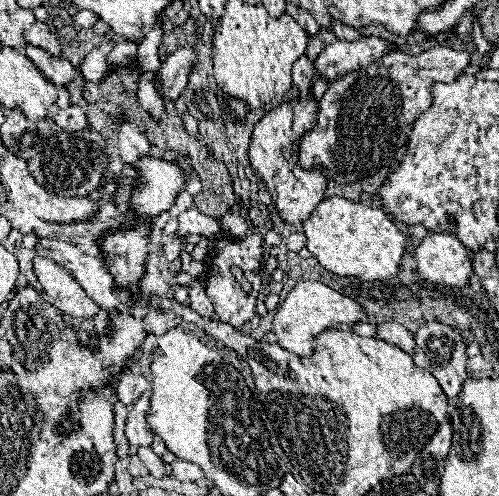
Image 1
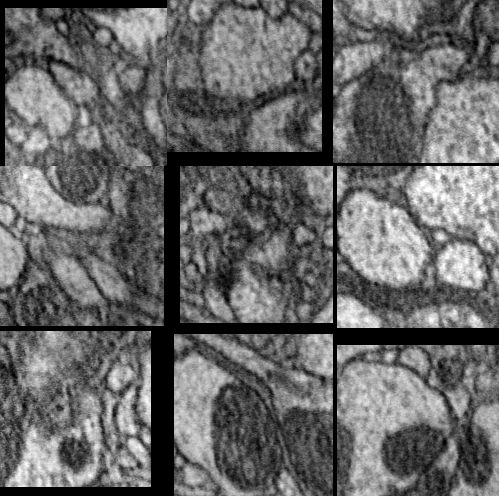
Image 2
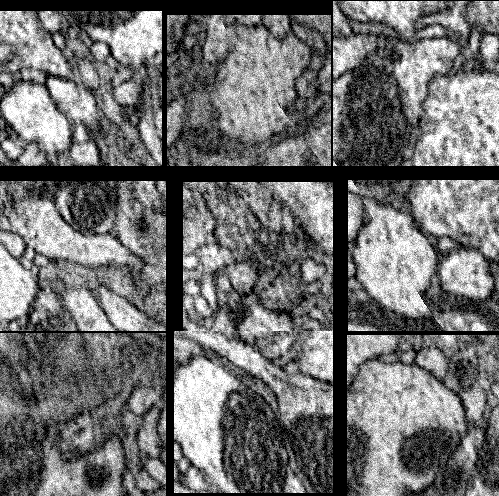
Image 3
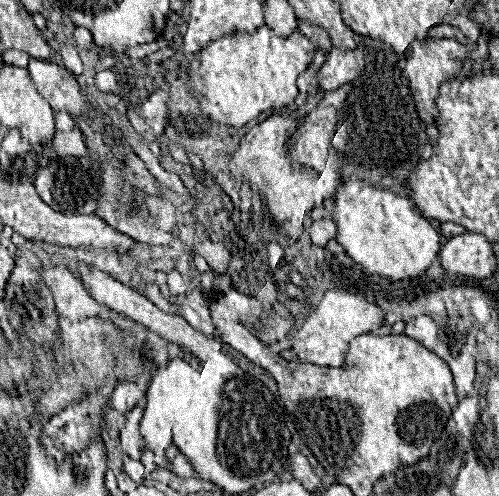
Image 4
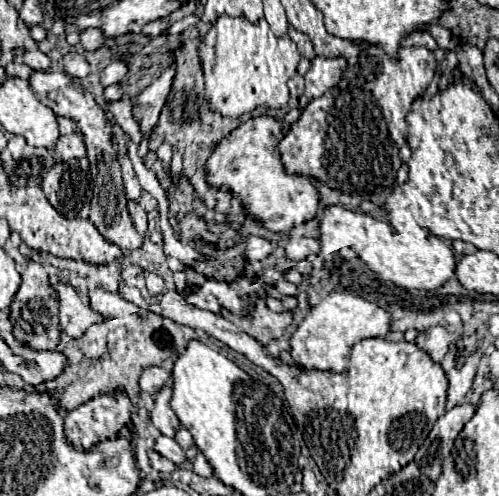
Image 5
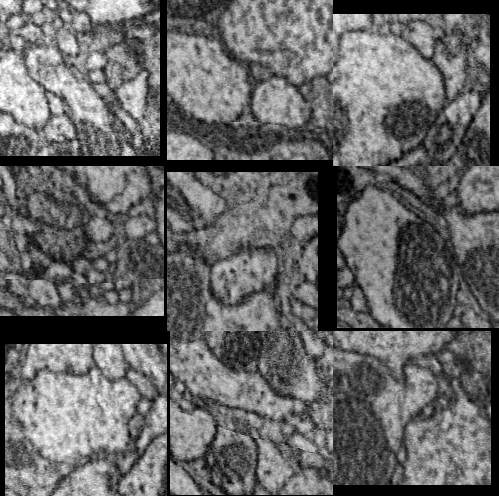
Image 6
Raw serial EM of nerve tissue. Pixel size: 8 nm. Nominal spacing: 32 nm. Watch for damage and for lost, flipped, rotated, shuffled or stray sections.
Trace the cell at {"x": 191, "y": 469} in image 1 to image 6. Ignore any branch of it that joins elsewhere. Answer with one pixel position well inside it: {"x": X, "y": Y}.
{"x": 358, "y": 302}

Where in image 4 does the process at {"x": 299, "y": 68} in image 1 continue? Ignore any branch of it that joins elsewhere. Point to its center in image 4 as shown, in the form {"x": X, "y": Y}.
{"x": 308, "y": 81}

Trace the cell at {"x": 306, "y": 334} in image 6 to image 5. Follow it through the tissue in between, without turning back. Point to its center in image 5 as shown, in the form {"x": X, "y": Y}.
{"x": 131, "y": 184}

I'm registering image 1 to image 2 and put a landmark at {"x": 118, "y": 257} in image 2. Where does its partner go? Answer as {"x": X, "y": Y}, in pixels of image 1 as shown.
{"x": 107, "y": 252}

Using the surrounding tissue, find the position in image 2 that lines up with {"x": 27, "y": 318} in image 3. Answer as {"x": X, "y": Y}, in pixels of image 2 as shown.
{"x": 18, "y": 287}

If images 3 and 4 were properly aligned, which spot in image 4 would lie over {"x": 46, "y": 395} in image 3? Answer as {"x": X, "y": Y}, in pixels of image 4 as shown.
{"x": 27, "y": 387}

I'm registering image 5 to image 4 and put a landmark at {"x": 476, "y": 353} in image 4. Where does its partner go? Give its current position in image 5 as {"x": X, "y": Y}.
{"x": 480, "y": 365}

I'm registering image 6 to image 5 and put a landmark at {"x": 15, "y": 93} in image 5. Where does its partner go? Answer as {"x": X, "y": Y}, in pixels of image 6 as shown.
{"x": 9, "y": 67}

